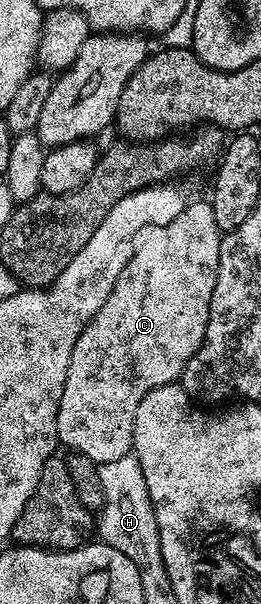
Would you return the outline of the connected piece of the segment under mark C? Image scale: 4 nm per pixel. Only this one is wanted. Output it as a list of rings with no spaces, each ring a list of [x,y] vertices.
[[[203,200],[203,202],[188,201],[181,216],[177,216],[177,220],[169,220],[169,224],[164,226],[152,226],[138,239],[129,264],[125,264],[121,276],[117,276],[117,284],[113,284],[113,292],[109,292],[109,300],[105,300],[105,304],[101,304],[97,316],[93,316],[93,320],[89,320],[85,332],[81,332],[81,336],[77,336],[77,344],[73,344],[73,356],[69,360],[69,372],[65,376],[65,388],[61,392],[61,404],[57,408],[59,441],[64,447],[68,446],[66,448],[68,451],[89,456],[89,460],[93,460],[97,464],[109,460],[121,460],[121,456],[132,453],[131,441],[133,440],[133,424],[135,423],[137,404],[141,404],[141,400],[145,400],[145,396],[149,392],[153,392],[153,388],[178,383],[182,379],[185,364],[189,364],[189,360],[195,355],[197,348],[201,348],[205,328],[209,324],[209,304],[213,300],[213,288],[217,284],[220,241],[221,231],[217,228],[217,220],[213,220],[213,208],[210,201],[207,200]]]

